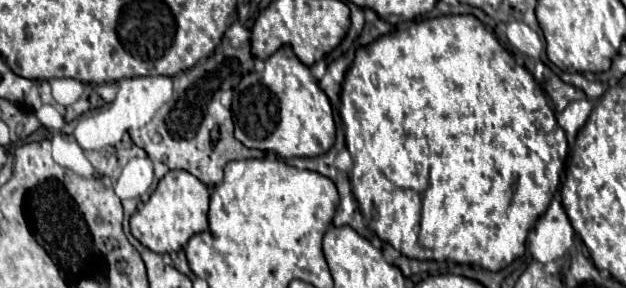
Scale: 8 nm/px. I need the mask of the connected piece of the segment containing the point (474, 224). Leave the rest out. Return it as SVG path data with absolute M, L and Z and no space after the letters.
M438 16L430 20L418 20L410 26L380 36L372 44L358 48L354 64L346 72L340 94L340 116L344 122L345 143L352 154L354 168L350 172L352 192L360 204L368 228L376 236L390 244L406 258L414 260L452 260L458 264L482 266L490 272L506 268L510 262L520 258L526 250L526 236L536 220L546 212L554 192L560 186L560 176L564 170L568 143L564 130L558 126L554 110L548 104L546 92L536 84L534 76L520 64L514 62L498 38L484 28L484 24L474 16Z

